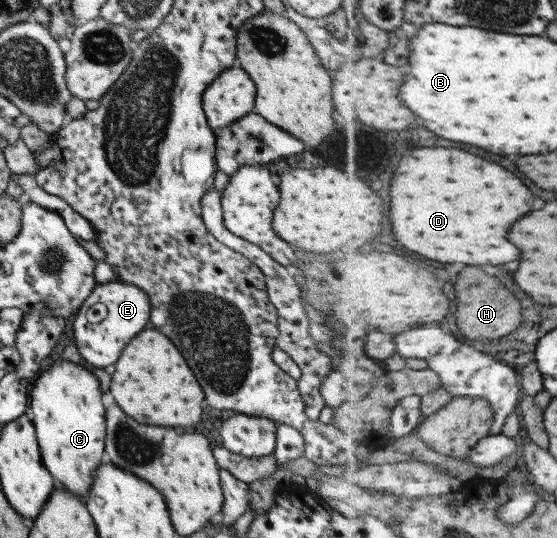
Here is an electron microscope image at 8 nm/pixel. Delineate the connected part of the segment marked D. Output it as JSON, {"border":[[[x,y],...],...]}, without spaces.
{"border":[[[422,147],[412,149],[400,161],[392,185],[392,225],[396,239],[408,249],[422,253],[442,263],[466,263],[466,265],[502,265],[520,259],[520,249],[508,241],[510,227],[534,209],[534,193],[510,173],[506,167],[482,159],[464,149]]]}

